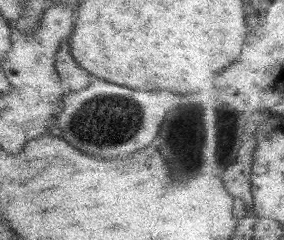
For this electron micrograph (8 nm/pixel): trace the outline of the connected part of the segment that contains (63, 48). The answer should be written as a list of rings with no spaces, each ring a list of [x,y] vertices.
[[[68,37],[61,39],[61,46],[54,53],[54,69],[60,78],[63,89],[76,91],[85,88],[91,83],[91,80],[89,79],[90,74],[83,70],[70,55]]]

